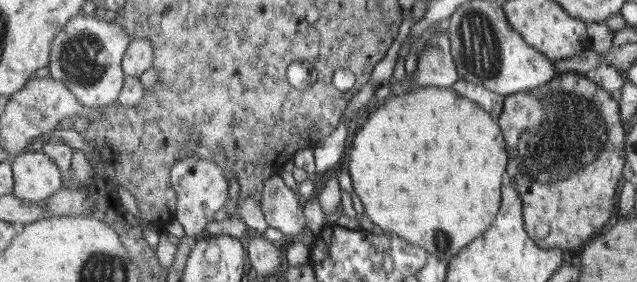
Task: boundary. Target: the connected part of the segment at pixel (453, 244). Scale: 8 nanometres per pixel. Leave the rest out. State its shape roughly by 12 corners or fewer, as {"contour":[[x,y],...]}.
{"contour":[[389,95],[352,143],[364,212],[440,259],[493,225],[499,120]]}

